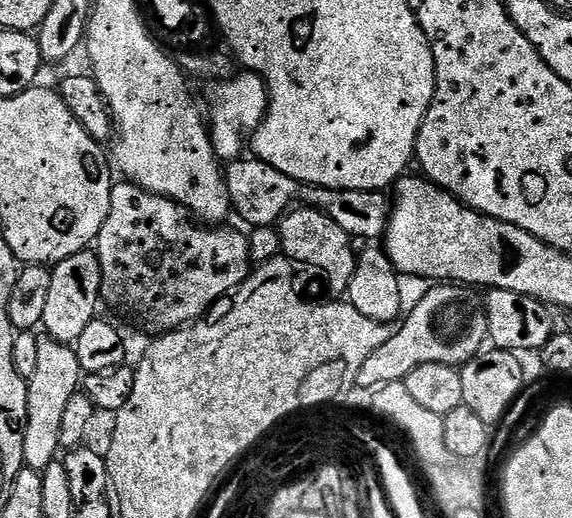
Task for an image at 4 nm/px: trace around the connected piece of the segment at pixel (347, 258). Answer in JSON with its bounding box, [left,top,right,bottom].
[277,205,357,297]

